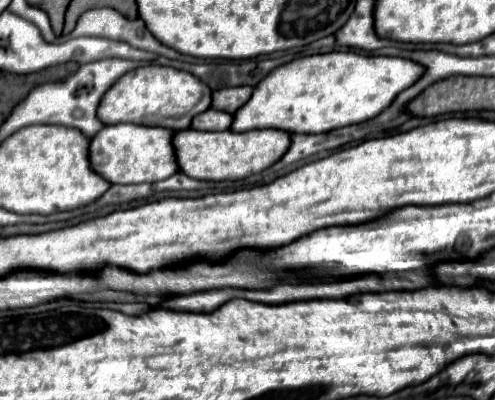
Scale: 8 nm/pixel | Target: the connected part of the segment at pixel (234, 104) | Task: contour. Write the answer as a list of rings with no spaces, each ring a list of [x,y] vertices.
[[[226,87],[212,91],[212,109],[220,109],[224,113],[236,113],[252,95],[252,87]]]

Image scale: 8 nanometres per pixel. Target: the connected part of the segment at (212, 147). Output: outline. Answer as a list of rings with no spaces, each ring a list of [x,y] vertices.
[[[182,129],[174,133],[172,147],[176,153],[178,169],[184,175],[202,181],[236,181],[274,165],[290,147],[290,133],[280,129],[254,129],[246,133],[204,133],[196,129]]]

